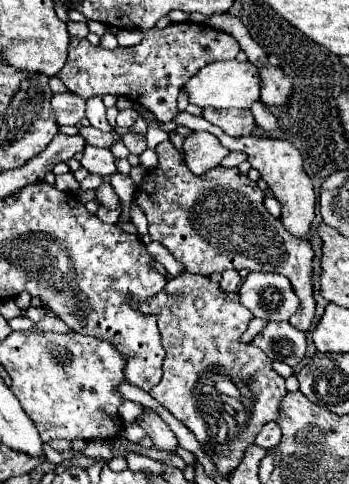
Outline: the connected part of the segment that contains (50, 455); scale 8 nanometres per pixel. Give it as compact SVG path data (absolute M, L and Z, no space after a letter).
M43 443L43 450L46 459L54 465L59 465L66 459L70 459L74 456L74 452L72 449L69 449L63 453L59 453L58 451L50 447L48 443Z

